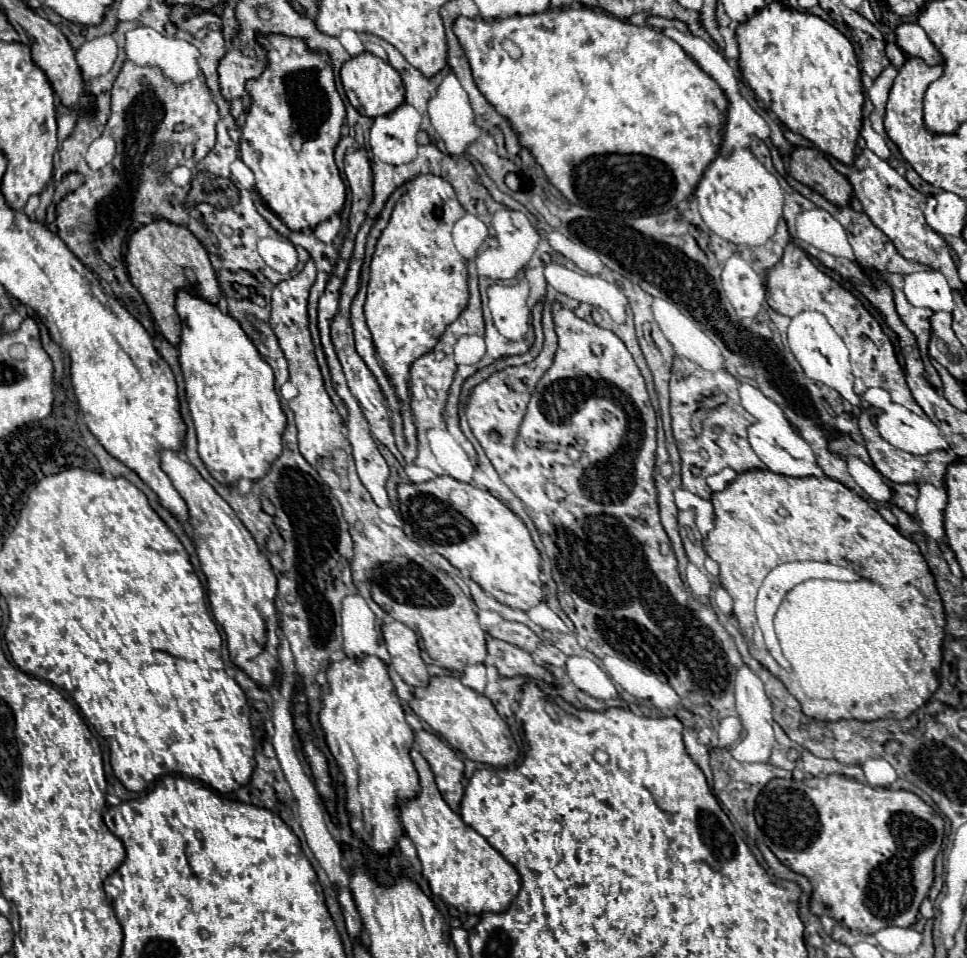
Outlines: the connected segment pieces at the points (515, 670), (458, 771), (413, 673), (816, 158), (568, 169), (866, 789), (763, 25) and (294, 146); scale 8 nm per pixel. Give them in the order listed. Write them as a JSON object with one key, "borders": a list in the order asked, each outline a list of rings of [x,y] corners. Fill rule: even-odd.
{"borders":[[[[488,639],[486,647],[488,655],[494,657],[494,665],[502,677],[526,675],[536,681],[554,681],[554,677],[542,665],[538,665],[528,651],[500,639]]],[[[424,729],[416,733],[414,745],[422,753],[422,757],[428,761],[444,801],[450,805],[450,809],[458,813],[460,801],[464,795],[464,787],[462,787],[464,763],[456,757],[456,753],[448,747],[448,743],[444,743],[442,739],[438,739],[436,735]]],[[[388,621],[382,625],[382,637],[388,653],[392,655],[392,667],[410,687],[426,687],[428,671],[426,663],[420,657],[418,637],[400,621]]],[[[796,147],[790,157],[788,173],[794,179],[798,179],[800,183],[812,187],[832,205],[848,207],[854,197],[854,189],[852,189],[848,177],[838,173],[830,165],[826,155],[820,155],[818,149]]],[[[588,7],[548,9],[544,13],[512,15],[512,17],[494,19],[494,21],[484,21],[482,17],[470,19],[470,17],[460,15],[460,17],[456,17],[452,29],[466,53],[474,81],[476,81],[478,89],[482,91],[482,95],[488,99],[488,103],[502,117],[508,119],[510,127],[518,135],[518,143],[534,155],[536,163],[544,169],[548,181],[574,205],[592,209],[600,215],[620,215],[620,217],[644,217],[644,215],[666,213],[670,207],[676,207],[678,203],[688,199],[688,195],[696,189],[704,169],[716,159],[716,155],[720,151],[728,99],[726,99],[724,91],[716,85],[716,81],[710,75],[706,75],[700,69],[700,65],[676,41],[668,39],[660,31],[654,31],[650,27],[636,27],[636,25],[624,23],[622,19],[608,15],[608,13],[594,13]],[[504,39],[510,39],[520,49],[518,57],[512,57],[506,51]]],[[[826,775],[826,777],[808,777],[804,781],[794,781],[794,779],[772,779],[762,793],[756,799],[756,821],[758,827],[764,833],[764,843],[770,847],[770,851],[792,871],[804,875],[810,879],[814,891],[812,891],[812,899],[810,899],[810,911],[814,915],[828,915],[832,919],[836,919],[838,923],[844,923],[850,929],[858,929],[858,931],[866,931],[866,933],[876,933],[884,927],[910,927],[916,921],[918,915],[918,907],[922,903],[922,899],[928,897],[928,891],[932,887],[934,881],[934,859],[936,853],[942,847],[942,839],[944,839],[944,821],[938,813],[932,811],[930,805],[926,805],[918,795],[910,793],[910,791],[892,791],[885,787],[871,787],[870,785],[860,783],[856,779],[846,777],[845,775]]],[[[772,1],[736,27],[736,39],[740,49],[738,65],[744,83],[754,91],[756,99],[762,101],[766,109],[776,113],[790,131],[806,137],[818,149],[836,157],[838,161],[852,163],[856,157],[854,149],[862,127],[864,91],[860,83],[858,59],[848,37],[812,13],[802,13],[782,5],[780,1]]],[[[258,33],[256,41],[266,49],[268,63],[256,79],[246,83],[252,105],[246,113],[244,125],[240,127],[240,159],[252,169],[260,199],[282,219],[288,229],[314,229],[318,223],[330,219],[342,209],[346,193],[334,163],[334,147],[342,137],[346,107],[334,85],[330,55],[314,51],[306,45],[306,41],[298,37],[286,37],[282,33]]]]}

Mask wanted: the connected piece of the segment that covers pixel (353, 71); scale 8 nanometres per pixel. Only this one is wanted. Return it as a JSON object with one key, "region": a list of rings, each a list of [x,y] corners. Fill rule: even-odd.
{"region":[[[362,53],[362,55],[352,57],[350,61],[346,61],[342,65],[340,77],[342,77],[344,89],[346,89],[346,95],[352,103],[352,107],[360,115],[370,117],[370,119],[392,113],[406,99],[404,97],[404,83],[400,79],[400,73],[390,63],[382,61],[380,57],[376,57],[372,53]]]}

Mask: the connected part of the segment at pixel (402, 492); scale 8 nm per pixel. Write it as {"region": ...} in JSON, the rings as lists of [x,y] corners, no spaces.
{"region":[[[448,475],[424,483],[398,485],[398,497],[404,533],[426,553],[444,555],[464,577],[476,581],[484,593],[512,609],[528,611],[542,603],[540,553],[522,519],[500,499]]]}

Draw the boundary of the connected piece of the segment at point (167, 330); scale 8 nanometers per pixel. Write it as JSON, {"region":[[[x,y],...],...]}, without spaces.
{"region":[[[158,219],[138,229],[130,237],[126,263],[132,285],[140,291],[142,299],[146,301],[148,311],[156,321],[162,337],[174,347],[180,343],[180,317],[174,309],[176,293],[188,291],[190,295],[202,297],[214,305],[220,299],[218,279],[202,243],[186,227],[172,225],[166,219]]]}

